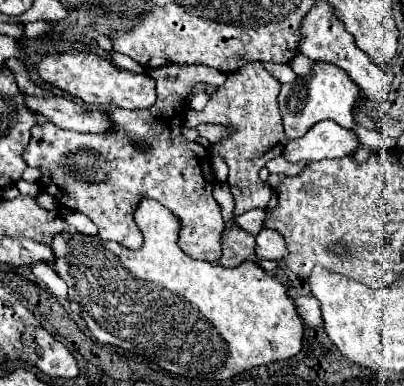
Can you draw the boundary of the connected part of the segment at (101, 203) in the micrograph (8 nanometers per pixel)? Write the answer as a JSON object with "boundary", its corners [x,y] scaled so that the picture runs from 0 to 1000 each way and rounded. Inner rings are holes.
{"boundary":[[[416,166],[416,171],[401,171],[391,181],[376,181],[376,202],[386,207],[386,249],[391,254],[371,280],[361,280],[361,285],[282,280],[282,285],[267,288],[267,298],[277,306],[312,306],[312,342],[292,337],[292,342],[277,342],[267,352],[243,352],[243,347],[188,347],[173,337],[153,337],[124,316],[89,321],[79,332],[79,368],[59,389],[59,415],[69,420],[69,430],[94,430],[104,440],[104,461],[99,461],[104,497],[129,503],[158,539],[183,544],[183,549],[203,549],[218,565],[228,565],[228,575],[243,585],[248,617],[287,622],[287,627],[297,627],[327,648],[347,642],[351,606],[347,606],[342,585],[332,580],[327,554],[342,539],[347,513],[366,508],[366,513],[391,518],[401,534],[411,534],[441,565],[450,565],[446,642],[460,658],[470,658],[475,668],[530,679],[550,658],[545,653],[545,606],[554,596],[554,570],[550,570],[540,523],[525,513],[525,487],[535,482],[535,461],[530,461],[525,435],[520,435],[520,394],[485,368],[455,363],[446,352],[446,342],[450,342],[455,264],[475,233],[475,223],[490,212],[545,223],[559,212],[559,192],[545,181],[515,176],[515,171],[446,176],[436,166],[431,171]],[[332,363],[361,373],[366,383],[337,389],[327,378]]]}

